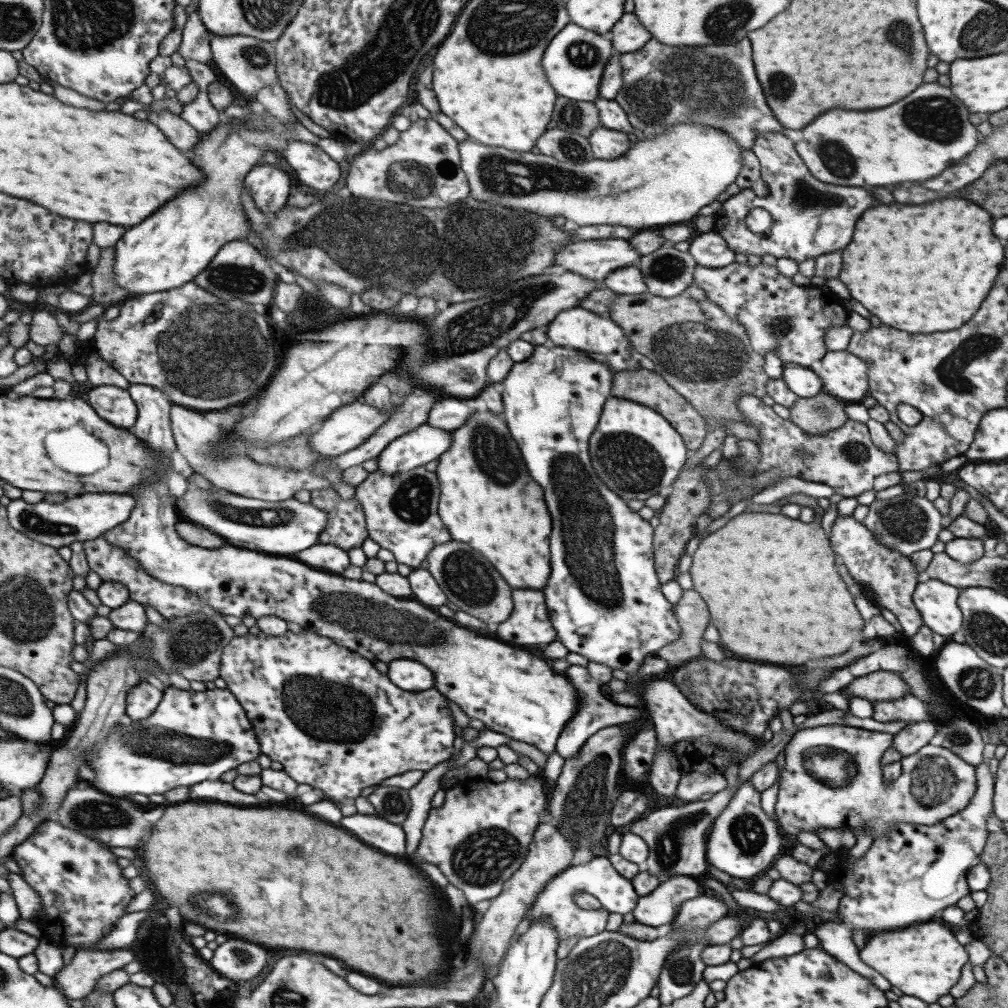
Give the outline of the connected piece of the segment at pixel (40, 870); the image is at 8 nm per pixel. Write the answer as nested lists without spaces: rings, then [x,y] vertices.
[[[55,820],[45,821],[42,825],[39,825],[25,840],[23,840],[23,842],[20,842],[16,847],[12,848],[11,855],[15,864],[19,867],[19,870],[21,870],[20,876],[39,895],[41,900],[40,910],[43,912],[43,915],[39,916],[38,921],[35,922],[42,932],[41,939],[57,942],[61,946],[66,945],[77,950],[76,946],[80,946],[80,948],[88,948],[88,946],[92,946],[92,944],[99,942],[104,936],[108,935],[110,928],[113,928],[119,918],[126,913],[126,908],[135,895],[129,889],[129,886],[127,886],[127,878],[121,876],[122,868],[115,863],[116,857],[111,853],[108,846],[101,844],[98,840],[92,839],[77,830],[65,828],[65,826]]]

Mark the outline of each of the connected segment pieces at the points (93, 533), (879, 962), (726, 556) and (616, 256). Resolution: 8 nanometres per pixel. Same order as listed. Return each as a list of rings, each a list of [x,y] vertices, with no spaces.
[[[83,494],[61,504],[29,504],[20,498],[11,499],[5,510],[7,523],[13,530],[40,544],[58,549],[69,547],[73,542],[83,543],[102,536],[107,530],[127,520],[133,506],[135,500],[127,494]]]
[[[929,920],[917,924],[919,926],[899,932],[867,935],[865,945],[858,950],[858,957],[903,994],[933,1004],[959,980],[959,970],[967,962],[968,954],[941,922]]]
[[[771,509],[769,512],[742,512],[731,520],[711,532],[699,542],[697,550],[695,550],[689,566],[688,575],[691,582],[693,582],[693,590],[705,600],[707,604],[707,610],[711,614],[711,624],[719,630],[719,636],[721,636],[721,644],[731,650],[733,654],[745,658],[745,660],[757,660],[757,662],[771,662],[771,664],[803,664],[807,660],[813,660],[813,658],[819,658],[819,656],[833,656],[833,654],[841,654],[845,652],[855,640],[863,640],[861,636],[861,628],[863,628],[863,620],[861,616],[857,614],[855,606],[853,606],[853,598],[851,594],[845,590],[845,584],[843,580],[839,578],[837,570],[835,570],[835,564],[833,564],[833,552],[831,552],[831,545],[828,543],[821,523],[819,526],[819,518],[809,524],[803,524],[799,522],[799,519],[789,519],[787,516],[783,516],[780,512]]]
[[[622,238],[571,241],[555,253],[555,266],[569,272],[603,280],[603,276],[621,266],[637,266],[640,254]]]

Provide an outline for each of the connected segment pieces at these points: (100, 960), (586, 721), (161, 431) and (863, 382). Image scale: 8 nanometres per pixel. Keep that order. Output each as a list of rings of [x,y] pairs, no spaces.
[[[127,948],[113,950],[77,950],[71,962],[55,978],[63,993],[71,999],[82,999],[94,988],[104,974],[122,969],[134,960],[134,952]]]
[[[569,666],[565,670],[565,676],[577,688],[578,698],[583,698],[583,700],[579,700],[578,710],[574,712],[575,716],[571,716],[571,720],[567,720],[567,724],[563,725],[562,731],[556,740],[554,751],[564,760],[575,756],[587,738],[591,734],[595,734],[599,728],[629,722],[629,720],[635,720],[635,718],[645,714],[641,706],[617,706],[617,704],[611,704],[609,700],[605,700],[601,692],[599,692],[597,684],[595,684],[597,681],[589,677],[586,668],[583,668],[583,666]]]
[[[130,384],[126,391],[137,409],[136,421],[129,428],[145,446],[159,452],[161,458],[171,458],[175,442],[170,428],[169,411],[171,403],[155,387],[144,384]]]
[[[846,350],[827,351],[809,368],[820,378],[822,392],[841,401],[861,402],[868,395],[867,365]]]

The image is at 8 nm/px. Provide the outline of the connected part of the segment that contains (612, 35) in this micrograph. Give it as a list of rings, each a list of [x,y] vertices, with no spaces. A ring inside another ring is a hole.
[[[623,14],[611,27],[607,34],[613,50],[620,54],[633,52],[641,48],[651,36],[645,32],[645,28],[635,20],[633,14]]]

